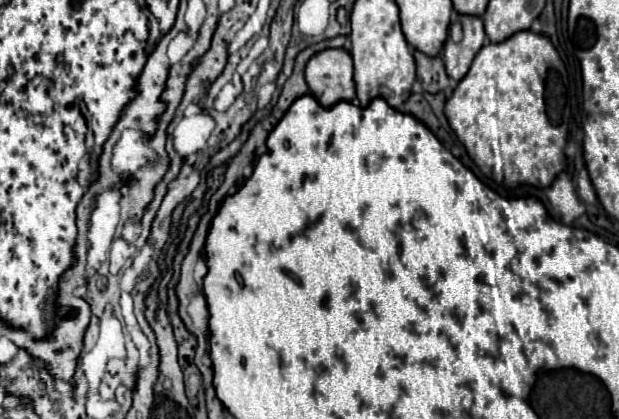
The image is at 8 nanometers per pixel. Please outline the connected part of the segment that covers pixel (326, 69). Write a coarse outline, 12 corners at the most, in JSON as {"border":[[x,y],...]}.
{"border":[[345,49],[313,55],[305,69],[323,105],[355,97],[353,61]]}

